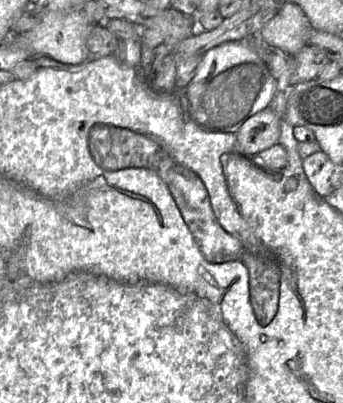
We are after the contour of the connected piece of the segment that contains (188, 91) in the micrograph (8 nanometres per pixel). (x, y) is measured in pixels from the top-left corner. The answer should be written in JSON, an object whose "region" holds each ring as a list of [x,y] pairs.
{"region":[[[240,40],[227,41],[202,56],[184,92],[195,123],[211,132],[235,133],[250,117],[270,106],[277,92],[277,79],[250,47]]]}

